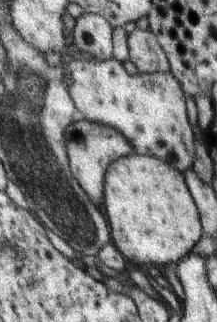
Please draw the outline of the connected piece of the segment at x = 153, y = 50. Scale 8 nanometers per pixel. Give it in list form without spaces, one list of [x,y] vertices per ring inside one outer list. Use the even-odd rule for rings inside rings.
[[[134,29],[128,36],[128,46],[130,61],[139,69],[139,73],[171,71],[167,54],[153,30]]]

